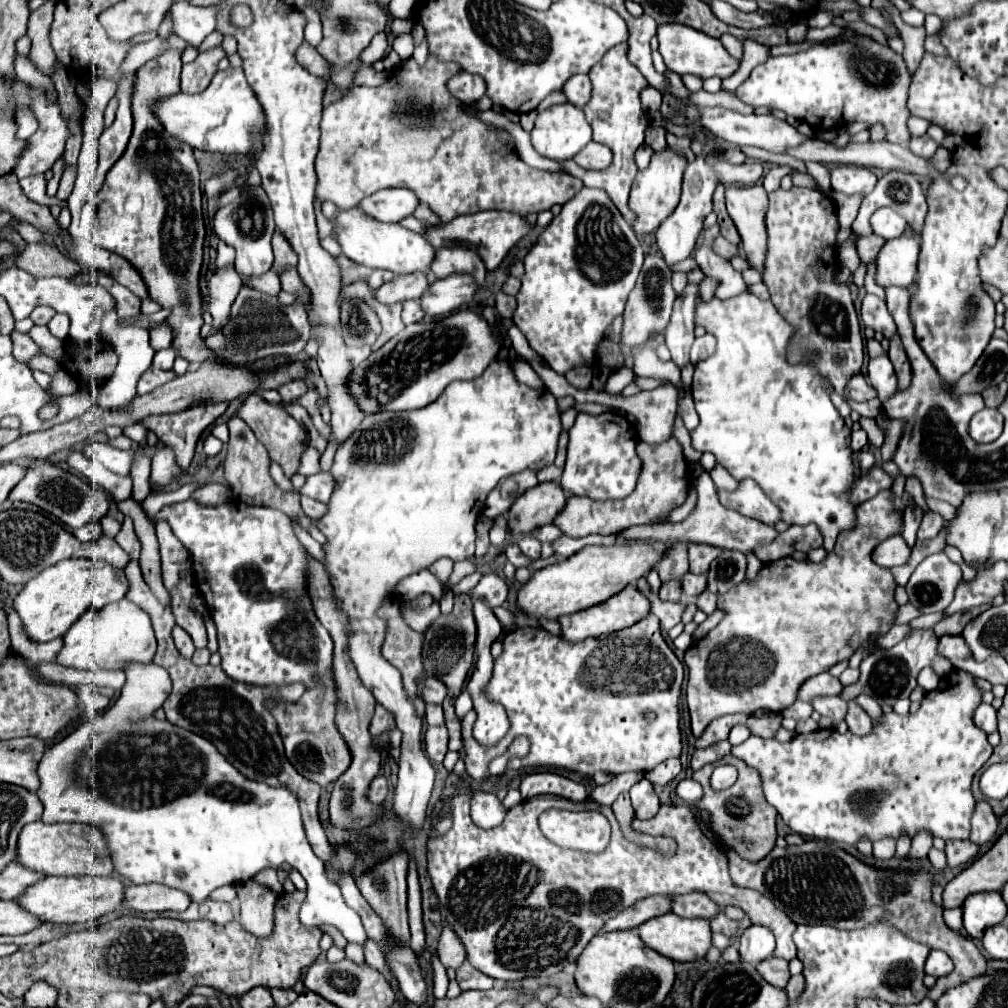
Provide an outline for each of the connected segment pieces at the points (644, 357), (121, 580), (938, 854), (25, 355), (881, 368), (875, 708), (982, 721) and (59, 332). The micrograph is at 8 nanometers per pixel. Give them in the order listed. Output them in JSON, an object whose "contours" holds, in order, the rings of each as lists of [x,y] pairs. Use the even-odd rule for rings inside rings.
{"contours":[[[[646,344],[634,348],[632,352],[636,354],[636,360],[634,360],[634,374],[670,380],[678,389],[678,399],[685,395],[681,388],[681,370],[678,370],[676,366],[672,366],[672,362],[662,362],[662,360],[654,354],[654,350],[650,350]]],[[[88,558],[62,560],[42,574],[34,576],[14,598],[14,610],[22,620],[22,632],[32,642],[48,642],[62,638],[66,630],[90,608],[102,608],[110,602],[122,600],[128,592],[128,580],[122,570],[114,570],[108,562],[94,562]]],[[[932,846],[930,852],[928,852],[928,860],[932,862],[932,866],[934,866],[936,870],[944,870],[944,868],[946,868],[946,856],[944,856],[944,852],[942,852],[942,850],[936,850],[934,846]]],[[[14,330],[10,336],[12,336],[12,342],[14,342],[14,356],[16,356],[16,360],[26,364],[32,356],[40,354],[38,346],[32,342],[32,338],[28,334],[22,334],[22,332]]],[[[878,356],[868,364],[868,382],[878,392],[878,400],[884,404],[896,392],[896,376],[888,356]]],[[[860,694],[860,696],[856,696],[856,698],[854,698],[854,702],[856,702],[858,706],[862,706],[862,708],[872,716],[872,720],[874,720],[874,722],[882,720],[882,708],[880,708],[880,704],[878,704],[878,702],[874,702],[870,696]]],[[[980,704],[976,714],[974,714],[974,722],[986,734],[996,732],[996,710],[990,704]]],[[[56,314],[48,322],[48,328],[50,328],[52,336],[56,336],[58,340],[66,340],[68,338],[68,328],[70,328],[70,318],[66,314]]]]}

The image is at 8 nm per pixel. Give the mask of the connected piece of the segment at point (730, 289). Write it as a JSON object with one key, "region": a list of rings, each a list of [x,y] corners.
{"region":[[[712,226],[712,228],[706,232],[704,244],[702,244],[702,248],[694,254],[694,258],[696,258],[698,266],[702,268],[702,272],[704,272],[708,278],[712,278],[712,280],[718,282],[714,296],[716,296],[716,298],[732,298],[732,296],[744,292],[744,290],[746,290],[746,284],[744,284],[740,272],[736,272],[736,270],[732,268],[730,260],[720,258],[718,254],[712,252],[712,240],[714,240],[718,234],[720,234],[718,226]]]}

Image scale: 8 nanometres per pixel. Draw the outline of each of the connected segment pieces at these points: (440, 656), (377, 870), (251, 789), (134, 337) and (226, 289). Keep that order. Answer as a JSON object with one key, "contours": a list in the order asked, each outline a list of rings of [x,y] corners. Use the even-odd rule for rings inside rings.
{"contours":[[[[456,594],[454,596],[454,608],[448,616],[436,618],[430,628],[424,632],[424,644],[422,644],[422,664],[428,674],[432,672],[438,680],[442,680],[448,688],[448,696],[444,700],[444,720],[450,734],[450,750],[460,750],[462,736],[460,736],[460,720],[454,714],[454,698],[460,694],[464,680],[468,676],[468,670],[474,662],[474,646],[476,646],[476,622],[472,616],[472,596],[470,594]]],[[[404,852],[388,858],[386,862],[374,866],[370,872],[356,878],[356,884],[362,892],[362,896],[368,900],[368,904],[374,908],[378,916],[382,916],[384,924],[390,928],[390,934],[402,942],[410,942],[410,930],[408,930],[408,912],[406,912],[406,876],[408,876],[408,858]]],[[[130,664],[130,668],[126,668],[126,684],[122,686],[122,692],[120,692],[120,698],[102,714],[86,720],[84,724],[80,724],[72,734],[68,734],[64,740],[56,742],[52,748],[48,748],[38,764],[38,776],[40,776],[40,786],[36,790],[36,796],[40,798],[40,802],[44,804],[44,814],[42,814],[42,822],[44,824],[56,824],[56,822],[78,822],[78,824],[90,824],[92,828],[98,828],[102,830],[102,834],[106,836],[106,844],[110,846],[110,858],[112,858],[112,864],[114,864],[114,872],[126,880],[130,880],[132,884],[148,884],[148,882],[156,882],[156,884],[164,884],[168,888],[178,888],[182,892],[186,892],[192,902],[202,902],[208,898],[208,894],[224,884],[238,884],[238,882],[246,882],[246,880],[252,880],[260,870],[264,868],[278,868],[278,866],[284,866],[284,864],[290,864],[292,868],[296,868],[304,880],[306,880],[306,900],[300,908],[300,920],[304,926],[316,926],[320,928],[322,924],[330,924],[330,926],[336,926],[342,936],[352,942],[352,944],[358,944],[358,946],[366,946],[366,932],[364,932],[364,926],[360,922],[360,916],[350,908],[346,906],[342,894],[340,894],[340,888],[330,882],[324,874],[324,862],[318,860],[318,856],[314,856],[306,836],[304,836],[304,826],[302,826],[302,818],[300,818],[300,808],[298,808],[298,800],[294,798],[294,794],[290,790],[286,790],[284,786],[278,786],[278,788],[272,788],[268,784],[256,784],[252,780],[248,780],[246,776],[242,776],[218,750],[212,742],[208,742],[206,738],[190,732],[190,730],[182,730],[174,724],[170,724],[168,720],[158,720],[154,716],[154,712],[162,706],[162,702],[168,698],[170,694],[170,676],[168,672],[162,668],[162,666],[156,666],[156,664],[148,664],[148,666],[142,666],[142,664]],[[182,870],[184,876],[180,878],[176,872]]],[[[115,308],[104,316],[101,332],[106,336],[106,340],[110,340],[110,344],[114,344],[114,352],[118,356],[118,366],[114,370],[114,376],[110,376],[110,380],[106,384],[102,384],[100,394],[98,394],[98,404],[102,408],[122,408],[136,396],[136,382],[138,382],[140,374],[146,372],[152,366],[154,350],[150,348],[150,340],[148,340],[148,330],[146,328],[136,328],[136,326],[126,326],[124,328],[124,326],[118,326]]],[[[230,264],[230,268],[218,268],[208,280],[208,310],[214,319],[215,329],[223,327],[230,318],[230,306],[240,288],[242,280],[236,274],[234,264]]]]}

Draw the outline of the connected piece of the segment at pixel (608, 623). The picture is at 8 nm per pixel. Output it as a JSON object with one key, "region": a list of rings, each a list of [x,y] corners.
{"region":[[[628,584],[622,592],[618,592],[616,596],[612,596],[610,600],[602,602],[602,604],[596,604],[592,608],[586,608],[586,610],[580,610],[576,614],[568,614],[568,616],[560,616],[558,622],[562,626],[562,636],[568,640],[568,642],[580,642],[588,636],[600,636],[600,634],[612,634],[616,630],[622,630],[622,628],[628,628],[632,624],[636,624],[638,620],[646,618],[650,614],[650,600],[634,586],[634,584]]]}

